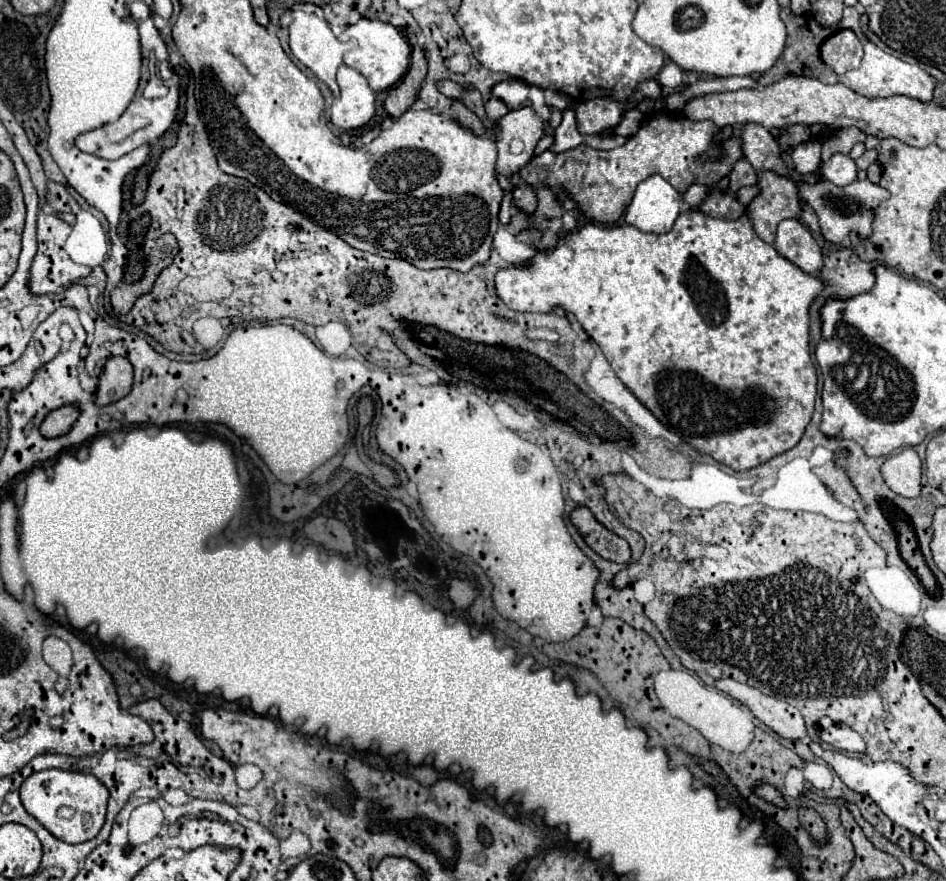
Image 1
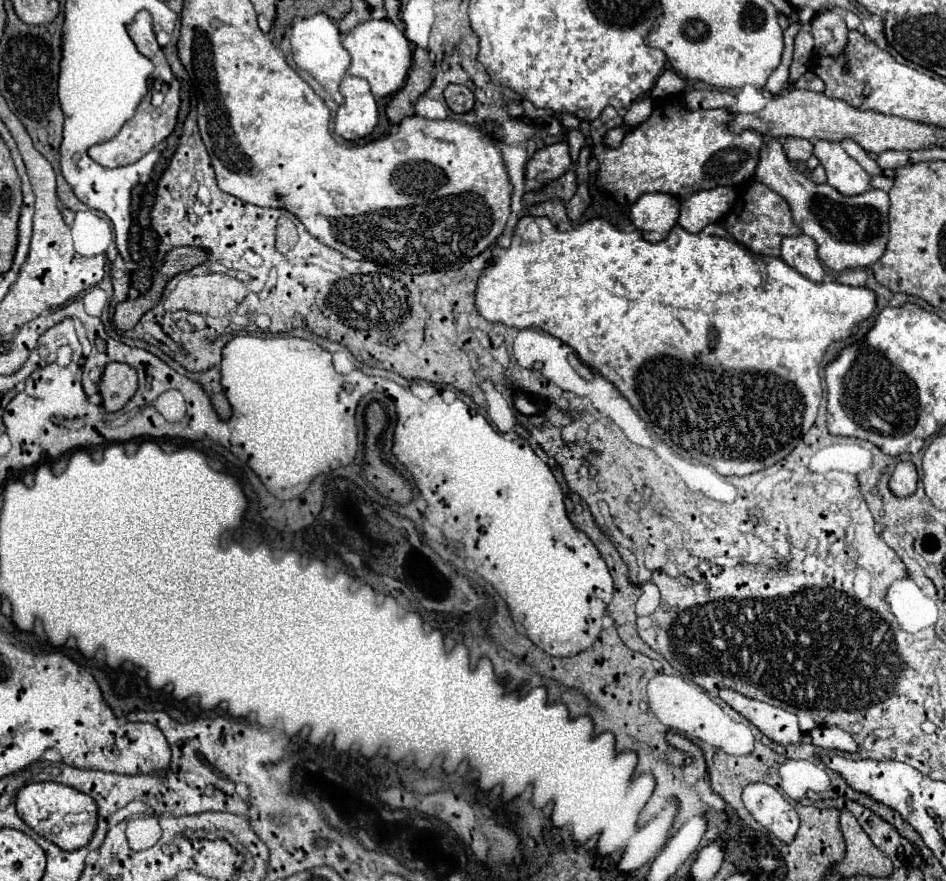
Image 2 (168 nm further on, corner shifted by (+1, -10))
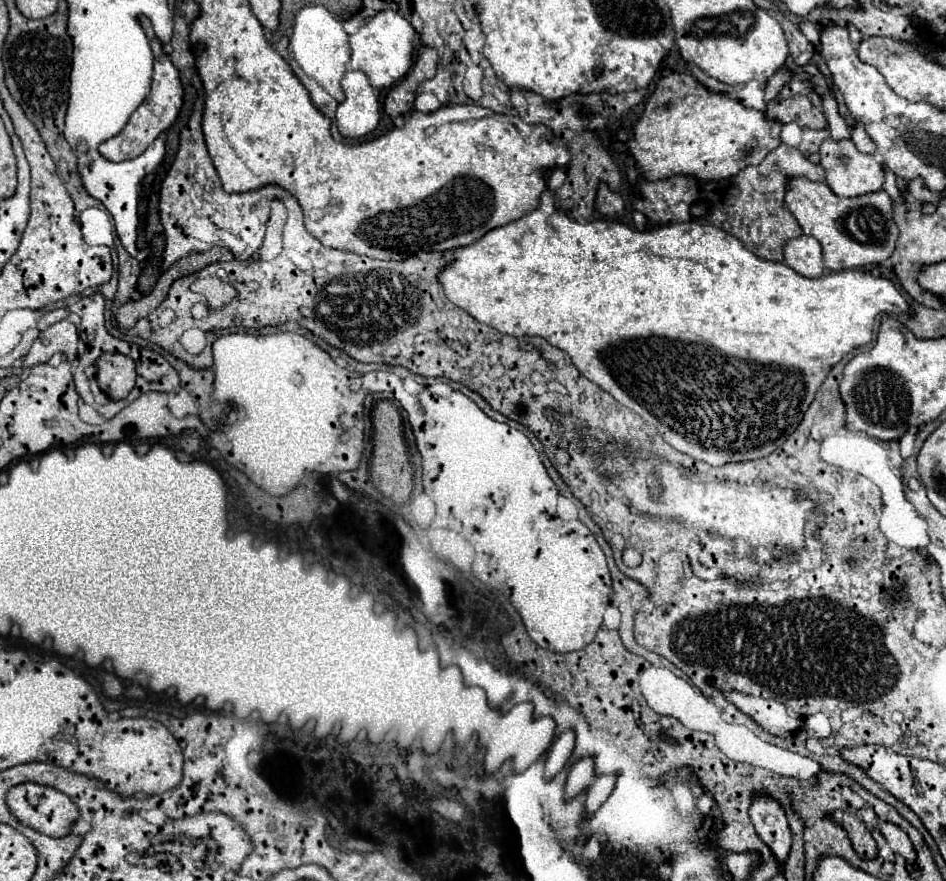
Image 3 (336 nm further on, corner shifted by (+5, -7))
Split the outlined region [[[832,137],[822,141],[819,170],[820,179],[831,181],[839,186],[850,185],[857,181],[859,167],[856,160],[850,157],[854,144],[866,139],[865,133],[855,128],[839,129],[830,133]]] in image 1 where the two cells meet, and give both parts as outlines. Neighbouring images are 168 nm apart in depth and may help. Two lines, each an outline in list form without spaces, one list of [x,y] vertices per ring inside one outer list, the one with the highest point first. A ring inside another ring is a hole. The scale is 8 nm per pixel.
[[[855,128],[835,130],[832,131],[830,135],[832,135],[832,137],[830,137],[826,143],[825,140],[822,141],[821,144],[821,159],[818,167],[819,170],[816,172],[818,176],[820,176],[821,165],[823,165],[827,159],[832,158],[834,153],[850,154],[854,144],[863,142],[866,139],[865,133]]]
[[[834,153],[832,158],[827,159],[821,165],[819,177],[839,186],[846,186],[857,181],[858,171],[856,160],[852,159],[849,154]]]

